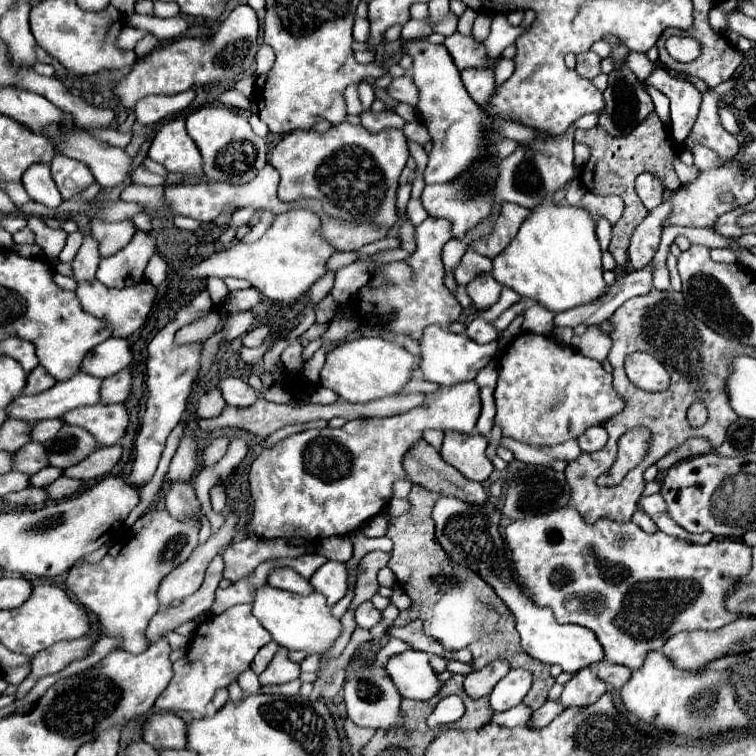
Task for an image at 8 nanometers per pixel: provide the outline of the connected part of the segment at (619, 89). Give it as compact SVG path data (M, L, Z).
M606 36L604 40L608 44L612 44L612 48L614 48L610 58L614 60L616 68L608 74L608 88L604 90L606 106L604 106L604 112L600 114L598 126L602 126L612 136L622 136L622 134L630 134L630 130L634 130L634 126L638 126L638 122L642 122L642 118L646 118L646 114L650 114L654 110L654 104L652 104L650 96L646 94L646 90L642 88L642 84L636 80L634 72L624 66L630 50L616 36Z

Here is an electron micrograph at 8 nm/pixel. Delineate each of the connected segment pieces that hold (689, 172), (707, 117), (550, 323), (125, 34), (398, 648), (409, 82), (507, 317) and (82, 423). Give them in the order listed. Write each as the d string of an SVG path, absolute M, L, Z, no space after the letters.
M677 147L677 153L673 161L673 169L682 184L688 184L695 181L699 176L699 170L696 166L686 166L680 160L680 147Z
M720 84L712 92L704 94L700 114L690 132L690 142L698 142L698 144L710 148L712 152L716 152L720 162L732 160L740 150L738 140L730 132L726 132L722 128L722 124L718 122L718 98L724 96L732 86L734 84L726 84L726 86Z
M538 303L531 305L523 315L521 330L548 336L554 330L554 312Z
M126 26L118 38L118 44L120 48L124 50L133 50L136 43L147 34L147 31L133 28L132 26Z
M390 638L390 642L378 652L374 664L376 664L376 666L384 666L386 660L388 660L392 654L400 654L400 652L404 652L404 650L408 650L408 644L406 644L406 642L396 640L396 638Z
M408 74L392 80L392 84L386 90L388 90L388 94L394 100L406 102L406 104L410 104L410 106L416 108L416 104L418 104L418 88L414 86L414 80Z
M524 300L518 302L518 304L514 304L514 306L510 306L508 310L504 310L504 312L502 312L494 322L492 322L492 326L494 326L498 332L502 332L502 330L504 330L504 328L514 320L514 316L520 314L524 308L526 308L526 302L524 302Z
M94 404L66 412L62 422L88 430L98 446L112 446L118 444L126 432L128 412L124 404Z

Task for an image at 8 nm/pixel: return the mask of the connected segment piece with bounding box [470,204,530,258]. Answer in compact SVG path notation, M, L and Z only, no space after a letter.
M502 206L502 214L500 218L496 220L490 236L470 244L470 248L482 256L488 256L488 258L494 258L498 256L508 244L510 240L516 236L520 224L524 222L524 218L530 214L528 208L522 208L522 206Z

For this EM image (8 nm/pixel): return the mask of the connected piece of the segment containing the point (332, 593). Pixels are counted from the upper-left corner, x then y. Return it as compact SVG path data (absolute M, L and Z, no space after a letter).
M328 560L312 578L310 584L316 592L326 596L328 606L334 606L338 600L342 600L346 596L348 590L348 572L346 572L346 564L336 562L336 560Z

